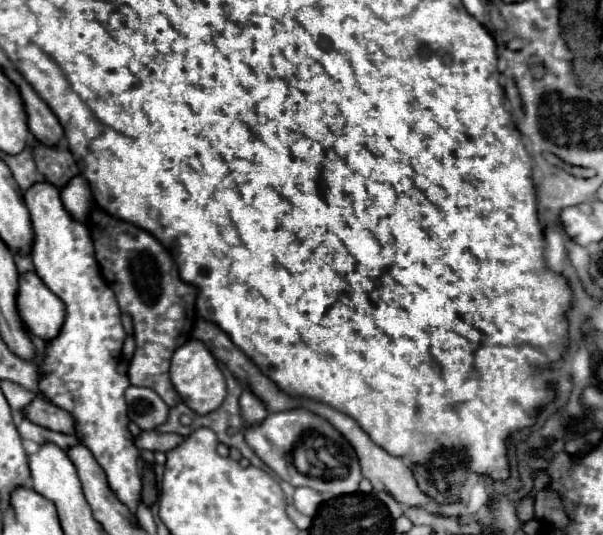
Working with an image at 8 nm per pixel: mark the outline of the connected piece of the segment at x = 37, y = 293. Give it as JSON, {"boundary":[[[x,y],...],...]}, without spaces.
{"boundary":[[[37,273],[19,277],[17,307],[25,327],[43,341],[55,339],[57,331],[61,331],[61,323],[65,323],[65,307],[61,307],[61,299],[45,287]]]}

